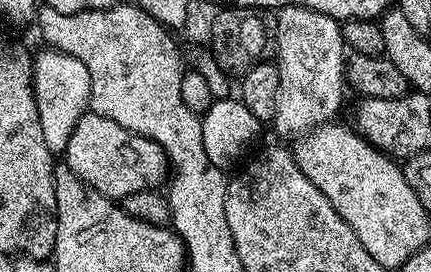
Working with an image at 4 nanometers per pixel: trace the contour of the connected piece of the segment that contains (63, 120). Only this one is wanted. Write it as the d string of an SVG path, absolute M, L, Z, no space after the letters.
M46 50L34 57L35 61L35 101L37 102L37 118L41 118L41 135L45 137L45 146L53 154L66 153L69 146L69 137L73 134L73 126L89 111L91 102L91 83L89 82L89 70L85 70L85 62L73 58L64 52Z

